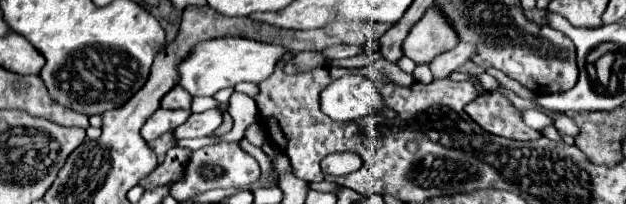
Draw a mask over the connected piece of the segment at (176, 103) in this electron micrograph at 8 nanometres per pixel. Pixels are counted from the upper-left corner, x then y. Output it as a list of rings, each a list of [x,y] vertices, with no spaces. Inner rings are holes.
[[[174,86],[174,88],[162,98],[162,108],[168,108],[168,110],[190,108],[190,104],[192,104],[192,96],[190,96],[184,88],[178,88],[178,86]]]

